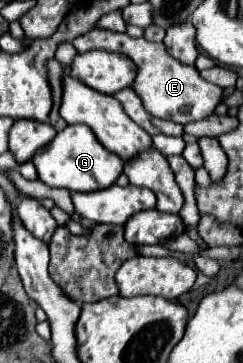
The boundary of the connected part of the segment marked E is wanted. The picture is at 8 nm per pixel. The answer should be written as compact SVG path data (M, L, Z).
M92 29L84 35L80 35L78 39L74 39L72 45L76 47L78 53L86 53L92 49L104 49L104 51L116 51L116 53L128 55L138 67L138 75L132 83L132 89L140 95L140 99L144 101L144 107L160 119L170 119L174 123L186 125L186 123L208 117L214 111L214 107L220 103L222 89L204 81L196 67L186 67L186 65L178 63L176 59L172 59L166 53L164 43L150 43L144 37L134 39L126 33Z

